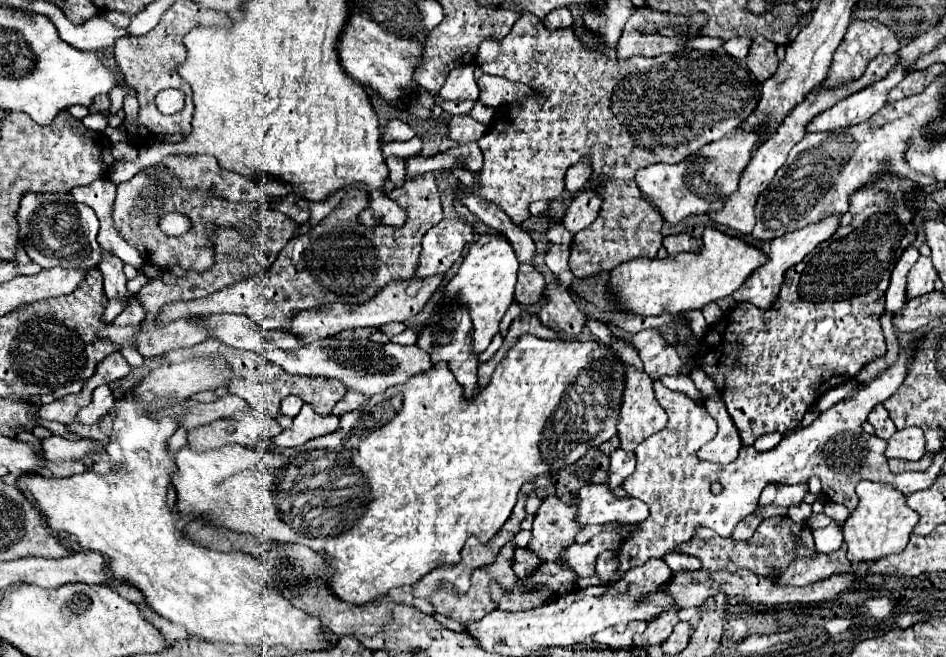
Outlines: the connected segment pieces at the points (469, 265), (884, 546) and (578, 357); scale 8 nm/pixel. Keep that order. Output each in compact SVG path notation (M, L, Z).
M480 236L472 242L460 270L442 290L440 306L466 306L472 320L472 352L482 354L494 334L498 332L500 320L506 314L514 298L514 284L518 272L518 258L504 236Z
M860 482L856 486L856 494L860 496L858 508L850 514L846 524L842 526L844 542L846 542L846 556L850 562L874 562L890 554L900 554L910 534L914 532L914 526L918 524L918 516L912 508L906 506L906 496L898 490L894 490L890 484L878 484L878 482Z
M524 334L516 346L506 354L506 358L496 368L490 384L484 388L484 392L478 392L472 400L462 398L462 386L454 380L452 372L448 370L448 364L436 364L428 372L422 372L420 376L412 376L404 386L392 386L384 396L378 400L378 396L372 396L360 410L352 410L340 416L340 426L336 432L326 434L322 438L310 440L304 446L292 448L292 450L268 450L260 454L258 450L244 448L244 446L222 446L220 450L208 450L208 452L196 452L190 448L182 448L176 454L176 464L171 481L176 490L176 510L180 516L192 516L192 518L204 518L214 526L222 526L240 534L252 534L262 542L272 544L274 548L280 544L304 544L310 550L318 552L330 568L334 568L334 574L328 582L328 588L332 594L336 594L340 600L346 600L350 604L368 604L378 600L382 594L388 594L390 588L396 586L412 586L422 576L432 572L434 568L448 564L454 566L460 560L460 550L464 542L470 536L476 536L482 544L488 544L488 540L502 528L502 524L512 514L512 508L516 504L516 496L524 482L536 480L540 474L558 472L568 464L574 464L580 456L588 452L588 448L600 446L602 442L610 440L616 434L616 424L620 416L620 404L622 404L622 390L624 390L624 372L622 372L622 360L618 358L616 350L610 346L598 346L596 342L562 342L562 340L542 340L530 334Z

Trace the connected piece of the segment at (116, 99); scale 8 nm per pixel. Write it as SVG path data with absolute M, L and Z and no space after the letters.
M116 86L112 92L108 92L108 98L110 98L111 107L109 109L109 113L114 115L122 108L122 100L124 100L124 96L126 96L126 88L120 88L120 86Z

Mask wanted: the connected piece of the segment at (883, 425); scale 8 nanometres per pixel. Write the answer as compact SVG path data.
M876 406L872 412L870 412L870 418L868 422L874 426L874 434L882 440L888 440L894 432L896 432L896 426L892 424L888 412L884 412L884 406Z

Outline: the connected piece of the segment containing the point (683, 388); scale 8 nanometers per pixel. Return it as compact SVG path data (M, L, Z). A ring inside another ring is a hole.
M662 376L660 382L668 388L668 390L676 390L676 392L684 392L690 400L696 400L698 404L704 402L702 392L694 386L694 382L690 380L690 376Z

